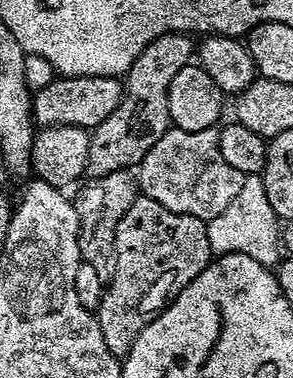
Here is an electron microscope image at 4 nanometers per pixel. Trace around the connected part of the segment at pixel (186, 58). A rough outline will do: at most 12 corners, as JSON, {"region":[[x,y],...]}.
{"region":[[186,33],[133,60],[113,113],[90,131],[86,177],[131,170],[171,126]]}

